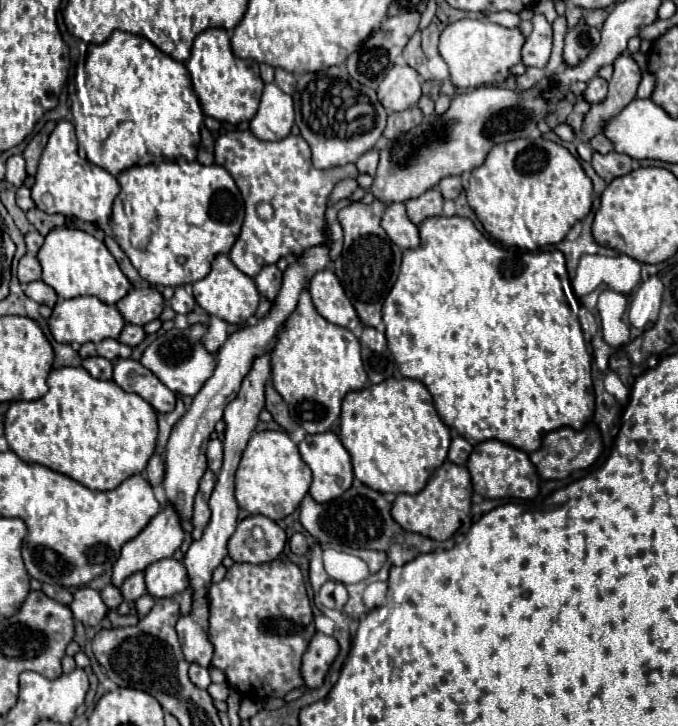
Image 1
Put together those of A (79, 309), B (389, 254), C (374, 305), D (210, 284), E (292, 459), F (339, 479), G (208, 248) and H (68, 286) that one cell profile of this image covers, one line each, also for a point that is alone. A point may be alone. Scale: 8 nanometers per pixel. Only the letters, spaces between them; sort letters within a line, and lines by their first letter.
A
B C
D
E
F
G
H

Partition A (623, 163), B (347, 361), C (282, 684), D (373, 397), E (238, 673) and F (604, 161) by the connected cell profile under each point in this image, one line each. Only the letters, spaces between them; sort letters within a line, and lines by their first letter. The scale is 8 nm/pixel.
A F
B
C E
D

